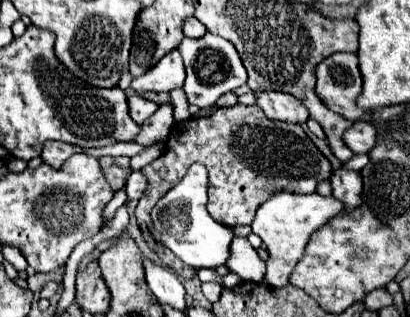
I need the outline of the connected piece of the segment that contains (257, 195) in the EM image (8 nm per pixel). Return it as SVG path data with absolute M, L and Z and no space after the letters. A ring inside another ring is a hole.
M258 105L220 107L216 113L212 113L208 117L192 117L192 119L186 119L186 121L178 121L168 135L164 153L156 161L152 161L150 165L146 165L142 169L142 173L148 177L148 187L146 187L142 199L136 205L136 217L138 217L138 225L144 233L144 241L148 243L148 247L154 253L158 253L158 257L162 259L162 263L166 267L170 267L178 277L184 277L184 279L192 279L196 275L196 269L184 265L172 251L168 251L160 243L158 233L152 227L150 211L186 175L186 171L192 163L202 163L208 169L208 213L212 215L214 221L218 221L222 225L228 225L228 227L250 225L254 215L256 215L256 209L264 201L268 201L274 193L278 193L278 191L314 193L316 185L324 179L330 179L330 175L332 175L332 165L316 149L316 145L310 141L310 137L304 133L304 129L300 125L270 121Z

